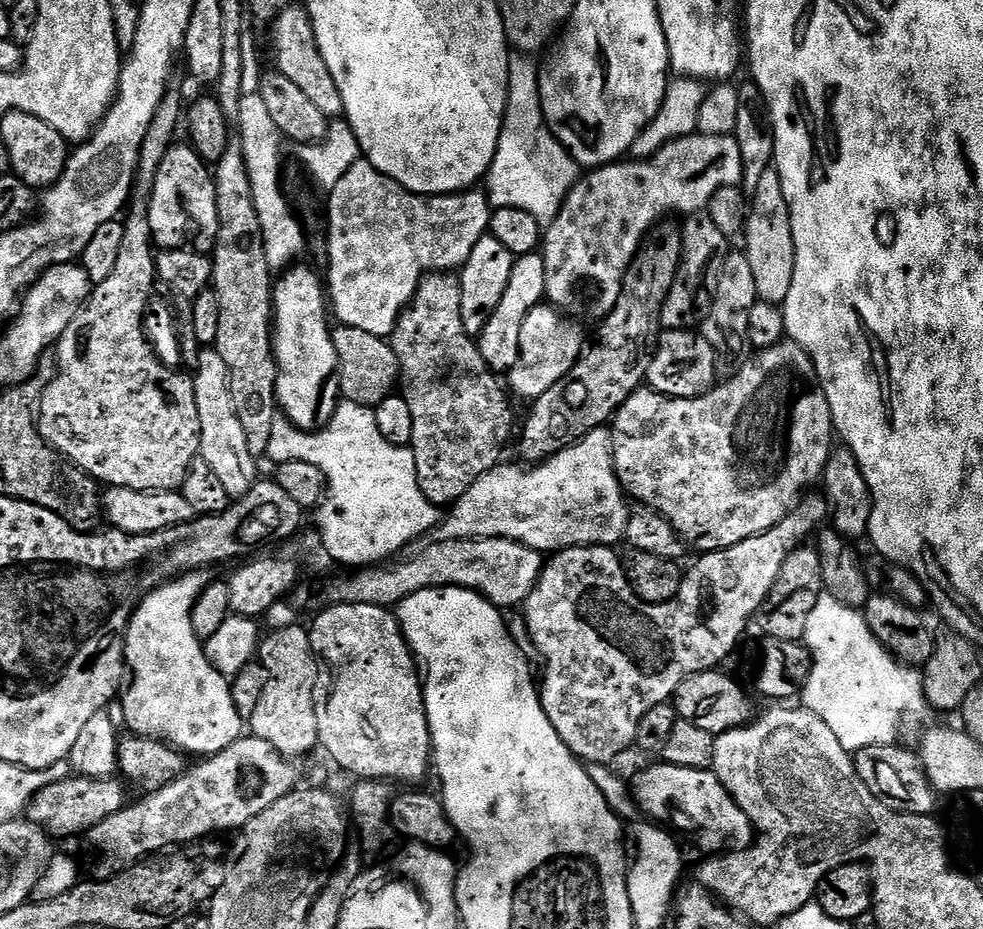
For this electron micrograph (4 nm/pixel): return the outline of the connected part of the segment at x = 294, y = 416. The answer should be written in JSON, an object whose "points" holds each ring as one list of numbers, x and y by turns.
{"points":[[292,266,275,281,272,307,272,350,276,357,276,403,288,421,304,432,315,432,332,421,341,399,338,354,334,350,326,288,308,268]]}

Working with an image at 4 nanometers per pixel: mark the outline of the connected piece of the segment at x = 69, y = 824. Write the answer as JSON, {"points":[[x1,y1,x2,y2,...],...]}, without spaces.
{"points":[[73,774,62,782,54,782,46,786,27,806,26,816,33,824,39,824,45,832,53,837,80,836,83,837,98,822,106,822,110,814,123,812,129,803,129,789,120,778,90,778]]}

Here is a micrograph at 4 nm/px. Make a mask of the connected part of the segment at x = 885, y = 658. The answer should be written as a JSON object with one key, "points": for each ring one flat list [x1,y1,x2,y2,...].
{"points":[[827,594,821,596,818,606,810,610,803,643,810,657,808,681,802,689,803,707,818,714,818,718,822,718,822,722,826,722,830,730,834,730,838,742,849,754,861,752,866,746,897,743,901,739,900,723,903,722,904,716,929,711,924,697,923,675,915,667,905,666,882,646,882,642,878,642,878,638,866,622,863,611,842,606,842,602]]}

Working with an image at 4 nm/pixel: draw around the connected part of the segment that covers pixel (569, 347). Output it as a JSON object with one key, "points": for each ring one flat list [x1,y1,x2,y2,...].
{"points":[[541,302,530,314,526,314,526,322,522,322,522,342,518,362,507,373,506,380,511,391,521,396,525,402,531,402,546,394,554,382,558,382,576,365,585,351,584,336,575,319,561,314,557,309]]}

